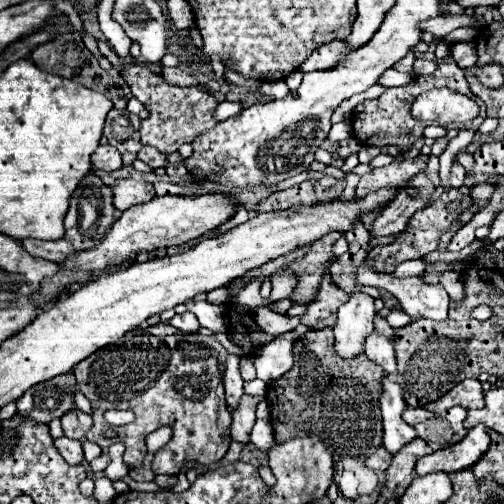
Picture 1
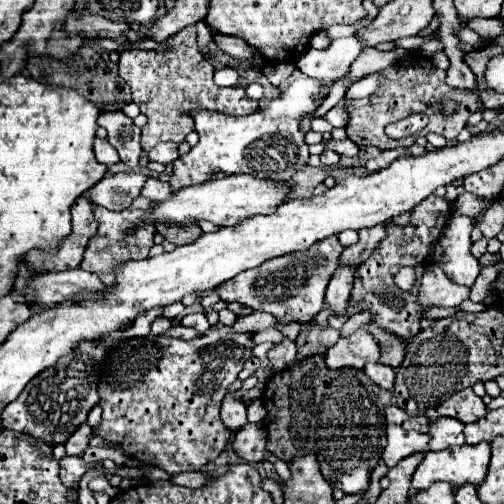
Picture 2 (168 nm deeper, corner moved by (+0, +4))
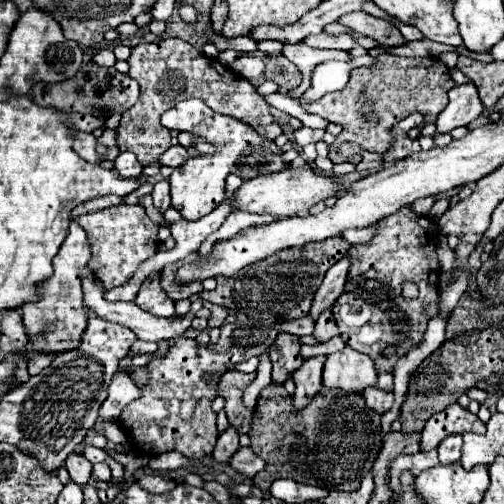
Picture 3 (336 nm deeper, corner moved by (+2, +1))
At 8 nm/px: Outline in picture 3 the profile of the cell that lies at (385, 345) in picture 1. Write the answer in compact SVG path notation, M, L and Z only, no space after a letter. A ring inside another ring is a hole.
M366 387L364 397L366 397L366 405L378 413L386 413L394 403L394 393L378 387Z

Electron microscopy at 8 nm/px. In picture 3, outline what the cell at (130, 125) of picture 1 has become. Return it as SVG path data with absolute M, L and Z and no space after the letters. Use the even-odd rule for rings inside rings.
M120 151L114 161L114 167L122 177L138 177L142 173L142 165L138 163L136 155L130 151Z

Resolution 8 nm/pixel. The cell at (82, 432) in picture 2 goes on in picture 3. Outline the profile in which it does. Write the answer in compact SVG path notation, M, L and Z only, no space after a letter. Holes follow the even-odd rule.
M72 453L68 455L66 459L66 469L70 473L70 479L74 483L78 483L80 487L84 487L90 479L90 473L92 473L92 463L82 455L82 453Z

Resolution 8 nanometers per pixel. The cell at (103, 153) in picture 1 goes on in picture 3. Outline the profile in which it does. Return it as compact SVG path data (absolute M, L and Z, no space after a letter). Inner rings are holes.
M78 131L74 135L74 151L90 163L102 163L102 153L98 151L98 141L92 133L80 133Z

